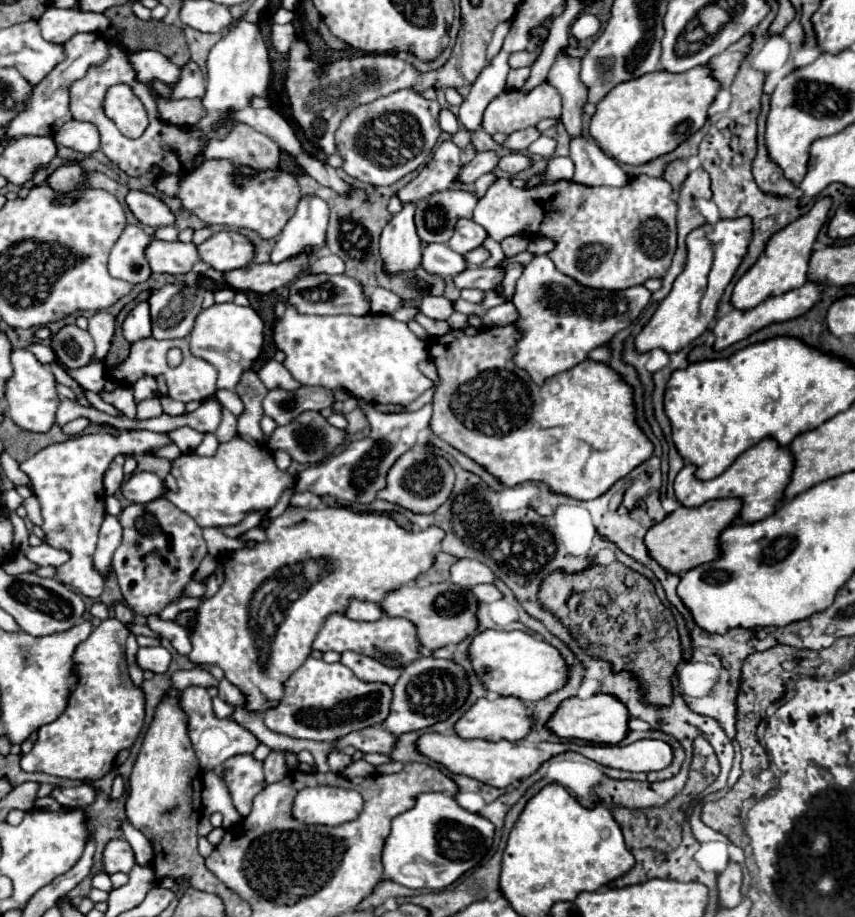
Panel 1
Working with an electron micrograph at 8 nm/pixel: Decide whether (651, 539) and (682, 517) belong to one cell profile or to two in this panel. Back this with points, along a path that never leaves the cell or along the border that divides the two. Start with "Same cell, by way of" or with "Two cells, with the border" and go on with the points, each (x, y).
Same cell, by way of (665, 529)

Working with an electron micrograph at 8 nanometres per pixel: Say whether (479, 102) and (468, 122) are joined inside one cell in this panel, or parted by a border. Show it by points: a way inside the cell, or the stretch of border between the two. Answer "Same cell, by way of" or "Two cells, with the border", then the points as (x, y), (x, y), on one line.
Same cell, by way of (476, 113)

